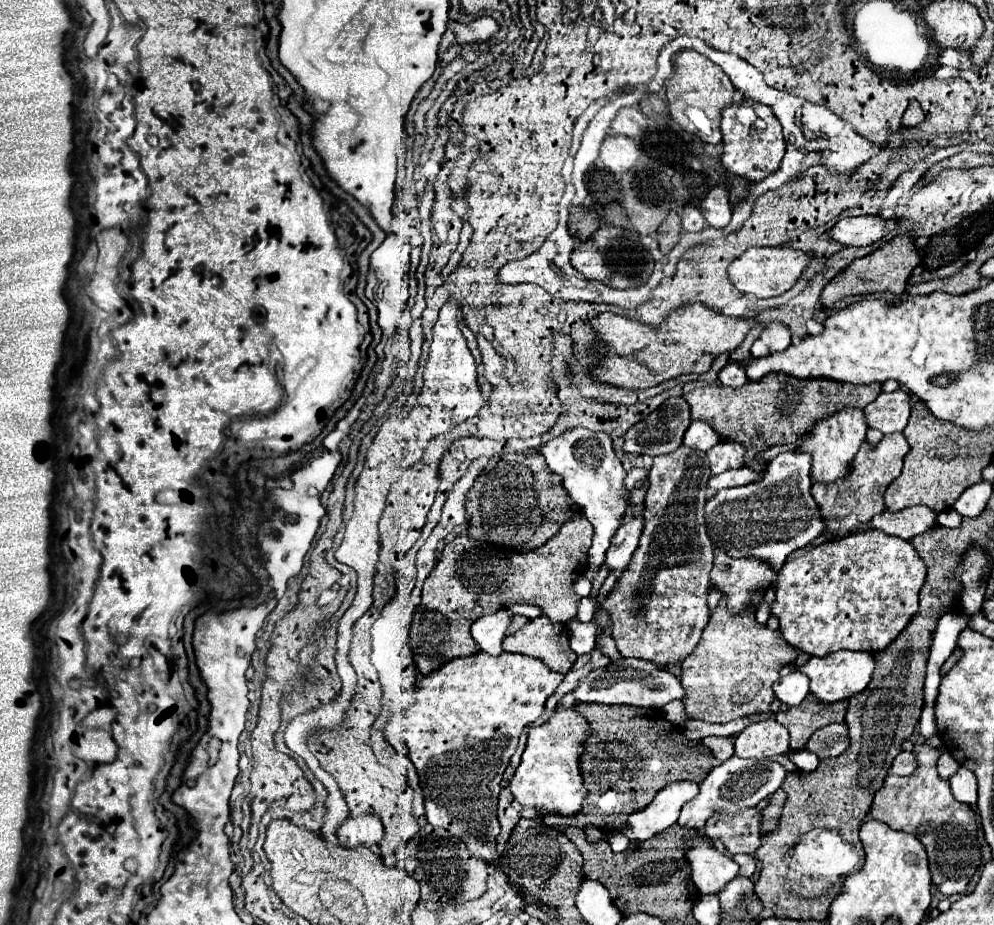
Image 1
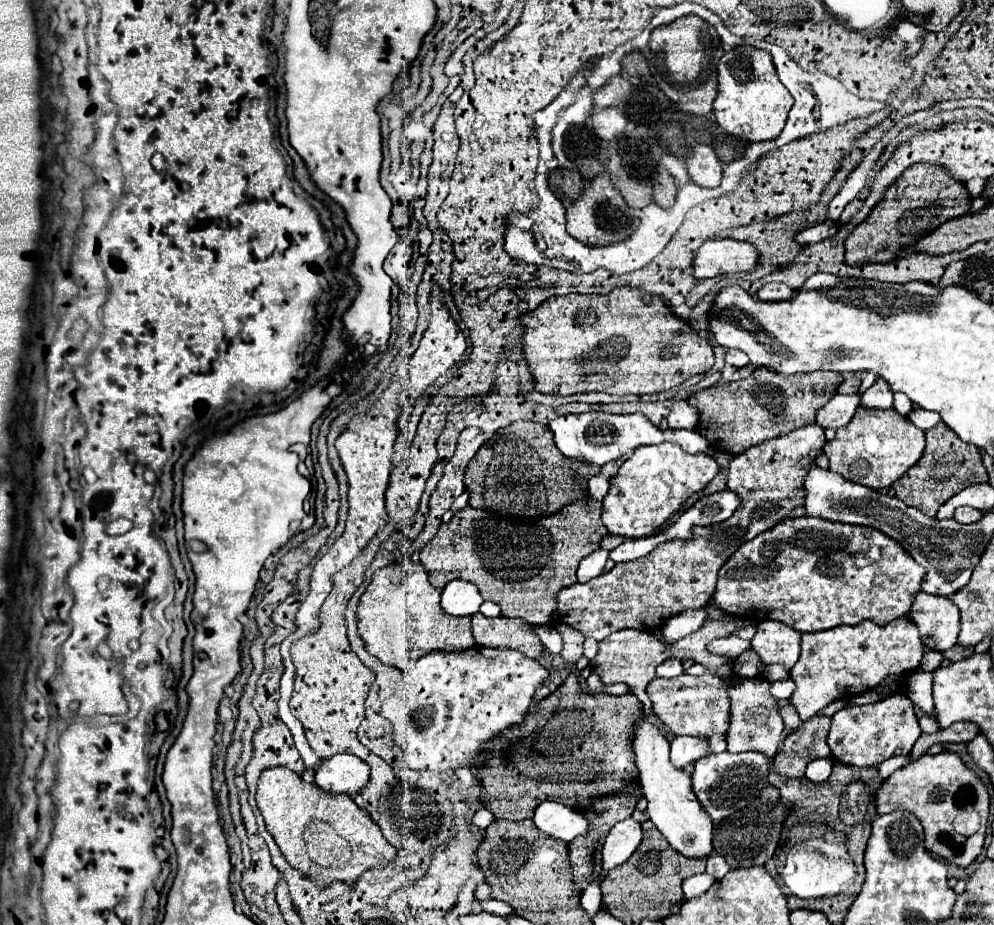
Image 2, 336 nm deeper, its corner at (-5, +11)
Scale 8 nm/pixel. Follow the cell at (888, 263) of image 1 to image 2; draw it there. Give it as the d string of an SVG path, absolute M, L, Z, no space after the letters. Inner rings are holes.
M914 164L894 182L884 198L872 208L870 216L854 228L846 238L846 264L868 264L868 262L892 262L906 246L916 244L934 228L948 220L960 218L970 210L970 196L962 182L950 178L944 168L932 164Z

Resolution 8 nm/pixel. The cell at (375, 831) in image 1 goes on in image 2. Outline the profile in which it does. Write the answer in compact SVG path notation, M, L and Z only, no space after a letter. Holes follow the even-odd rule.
M338 754L318 766L314 780L328 794L356 796L370 780L370 766L358 756Z

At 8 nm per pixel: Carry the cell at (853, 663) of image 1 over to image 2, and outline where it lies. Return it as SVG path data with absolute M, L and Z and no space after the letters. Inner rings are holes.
M898 618L886 624L884 628L866 620L864 624L858 626L836 626L832 630L802 634L802 652L798 662L790 670L790 678L796 682L796 690L790 698L790 704L796 706L800 720L808 722L820 708L828 706L834 700L850 700L854 696L864 694L866 690L876 688L888 674L904 674L908 670L918 668L922 654L924 654L924 644L920 640L918 628L906 618Z

